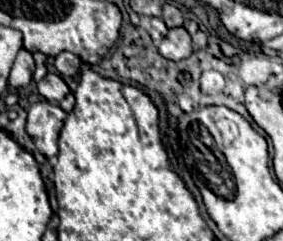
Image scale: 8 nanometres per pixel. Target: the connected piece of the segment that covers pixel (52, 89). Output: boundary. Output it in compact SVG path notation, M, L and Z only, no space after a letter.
M47 73L39 83L37 83L37 89L39 93L51 101L51 103L59 103L67 93L69 93L69 87L65 85L65 81L61 79L61 75L57 73Z

